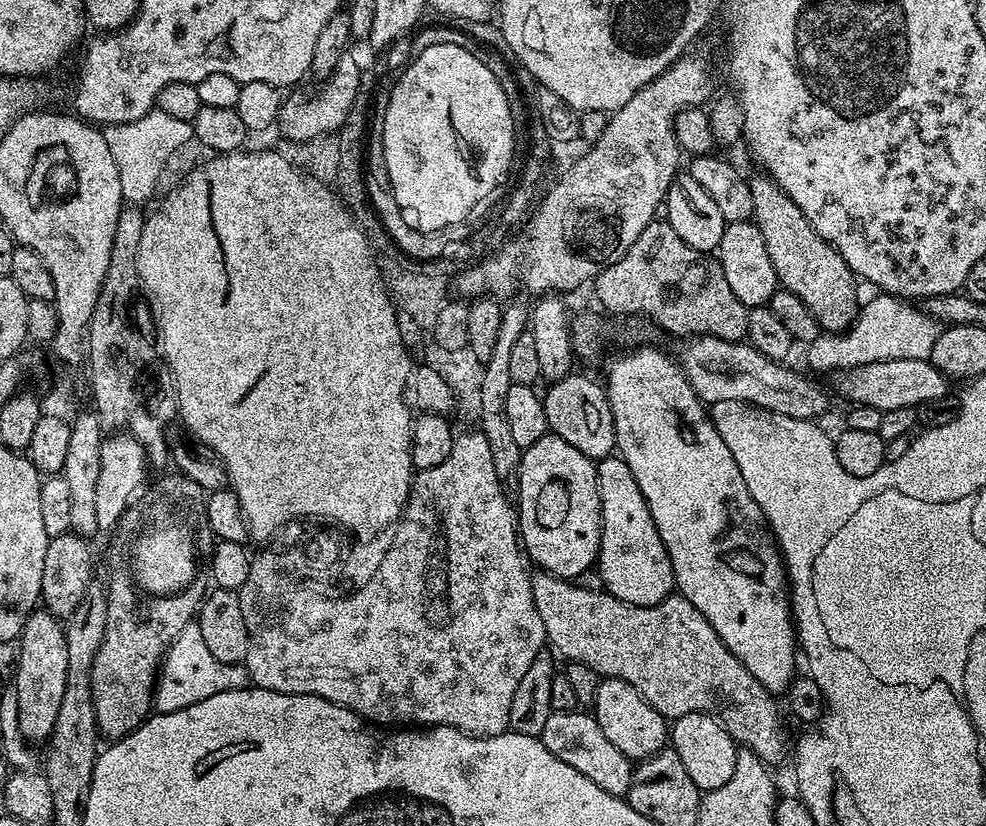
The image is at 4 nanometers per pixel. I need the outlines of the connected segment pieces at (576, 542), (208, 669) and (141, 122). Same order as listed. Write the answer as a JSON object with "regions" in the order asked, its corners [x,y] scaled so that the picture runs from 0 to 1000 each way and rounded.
{"regions":[[[[554,527],[546,530],[546,535],[542,535],[542,540],[530,544],[528,550],[527,573],[525,580],[525,592],[527,591],[527,610],[525,605],[525,648],[530,667],[533,669],[534,677],[544,682],[543,686],[549,692],[557,692],[563,697],[568,697],[571,702],[580,702],[584,697],[590,695],[596,688],[601,686],[605,682],[609,672],[609,599],[606,598],[606,584],[604,582],[604,562],[594,550],[590,550],[586,545],[582,545],[582,540],[578,540],[578,535],[562,527]]],[[[196,753],[181,768],[178,776],[172,781],[164,795],[160,809],[160,822],[156,829],[156,857],[158,862],[175,862],[197,850],[206,850],[208,845],[217,845],[229,835],[241,835],[253,832],[252,811],[246,804],[230,804],[217,797],[205,777],[205,763],[202,754]]],[[[160,133],[149,136],[136,148],[109,151],[104,161],[108,177],[112,177],[112,186],[116,186],[116,201],[120,201],[120,220],[124,220],[124,235],[134,249],[146,249],[150,241],[158,237],[160,213],[164,211],[172,186],[197,165],[192,146],[175,143]]]]}

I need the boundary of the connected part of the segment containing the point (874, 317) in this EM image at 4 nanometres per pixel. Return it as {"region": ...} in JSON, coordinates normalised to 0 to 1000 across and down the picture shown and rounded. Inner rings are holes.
{"region":[[[888,356],[885,363],[877,366],[876,373],[874,368],[874,377],[863,389],[859,400],[851,404],[833,404],[825,416],[818,418],[819,441],[825,446],[823,449],[847,453],[857,446],[869,446],[882,438],[899,438],[907,433],[942,435],[947,414],[955,400],[954,393],[936,372],[924,373],[921,368],[924,367],[911,358]]]}

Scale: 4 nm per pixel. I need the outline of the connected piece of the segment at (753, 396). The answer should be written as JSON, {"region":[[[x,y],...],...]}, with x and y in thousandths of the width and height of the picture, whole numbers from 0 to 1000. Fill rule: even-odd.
{"region":[[[704,407],[693,413],[690,421],[689,439],[694,447],[694,456],[708,477],[708,482],[715,490],[721,492],[728,487],[755,487],[764,489],[767,494],[776,494],[779,499],[793,501],[802,508],[818,508],[832,506],[840,494],[840,479],[823,460],[823,454],[814,455],[798,439],[777,433],[777,429],[770,426],[765,418],[744,412],[729,412],[723,407]]]}

